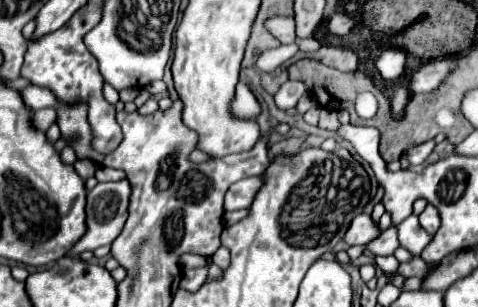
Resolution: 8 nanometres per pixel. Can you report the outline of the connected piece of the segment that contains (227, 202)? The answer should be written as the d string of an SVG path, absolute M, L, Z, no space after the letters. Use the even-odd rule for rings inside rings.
M254 176L254 178L244 178L236 184L232 184L228 188L228 194L224 198L224 210L226 212L232 212L232 210L242 210L242 208L248 208L254 200L254 194L256 190L260 188L260 178Z

